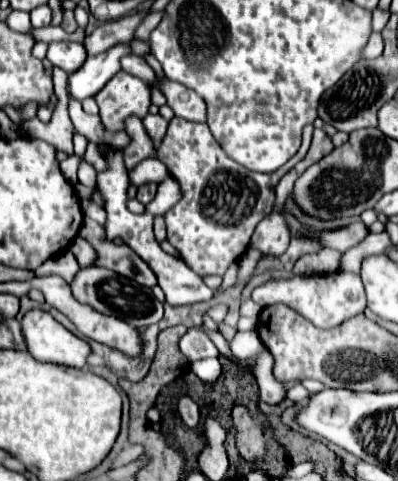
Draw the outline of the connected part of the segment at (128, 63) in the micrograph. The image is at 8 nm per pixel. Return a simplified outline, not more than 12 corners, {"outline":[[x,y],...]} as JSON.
{"outline":[[124,55],[122,71],[152,85],[154,71],[142,57]]}

